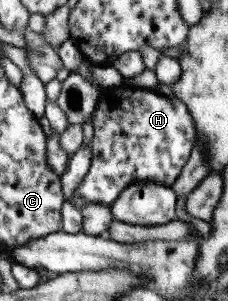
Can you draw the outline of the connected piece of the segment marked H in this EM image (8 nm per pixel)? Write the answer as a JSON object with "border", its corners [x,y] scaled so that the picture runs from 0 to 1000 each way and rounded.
{"border":[[[557,279],[478,292],[434,289],[425,336],[417,362],[390,382],[408,422],[390,558],[298,671],[320,678],[325,658],[360,658],[364,684],[386,674],[491,678],[518,658],[518,645],[592,601],[662,601],[746,618],[820,538],[851,485],[855,435],[816,352],[763,319],[746,329],[671,296],[623,296]]]}

